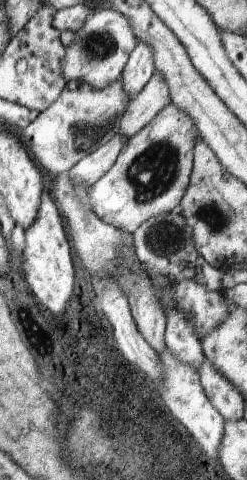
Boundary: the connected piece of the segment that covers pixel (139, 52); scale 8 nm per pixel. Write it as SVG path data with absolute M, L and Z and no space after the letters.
M139 40L130 54L121 78L130 100L134 99L143 90L145 84L153 76L156 70L154 60L155 52L153 52L153 48L147 42Z

